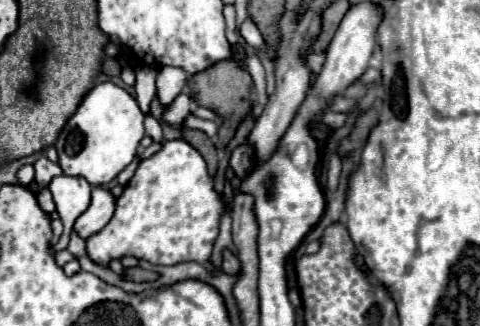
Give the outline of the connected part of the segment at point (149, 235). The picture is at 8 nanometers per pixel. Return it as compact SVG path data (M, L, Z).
M183 138L165 140L157 154L139 162L109 224L85 240L87 254L99 266L109 266L111 260L125 256L167 266L195 260L212 273L211 252L223 210L227 212L227 204L213 190L203 156Z

